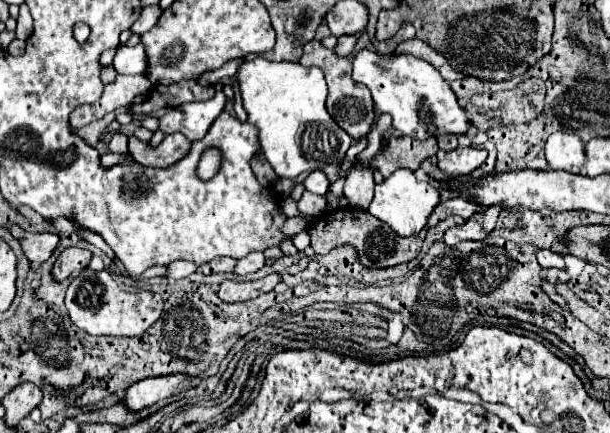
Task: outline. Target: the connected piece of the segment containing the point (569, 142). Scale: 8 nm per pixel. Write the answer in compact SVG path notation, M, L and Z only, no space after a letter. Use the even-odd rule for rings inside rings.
M552 133L546 141L546 161L548 167L554 171L568 171L568 173L582 173L584 167L584 143L574 133Z

